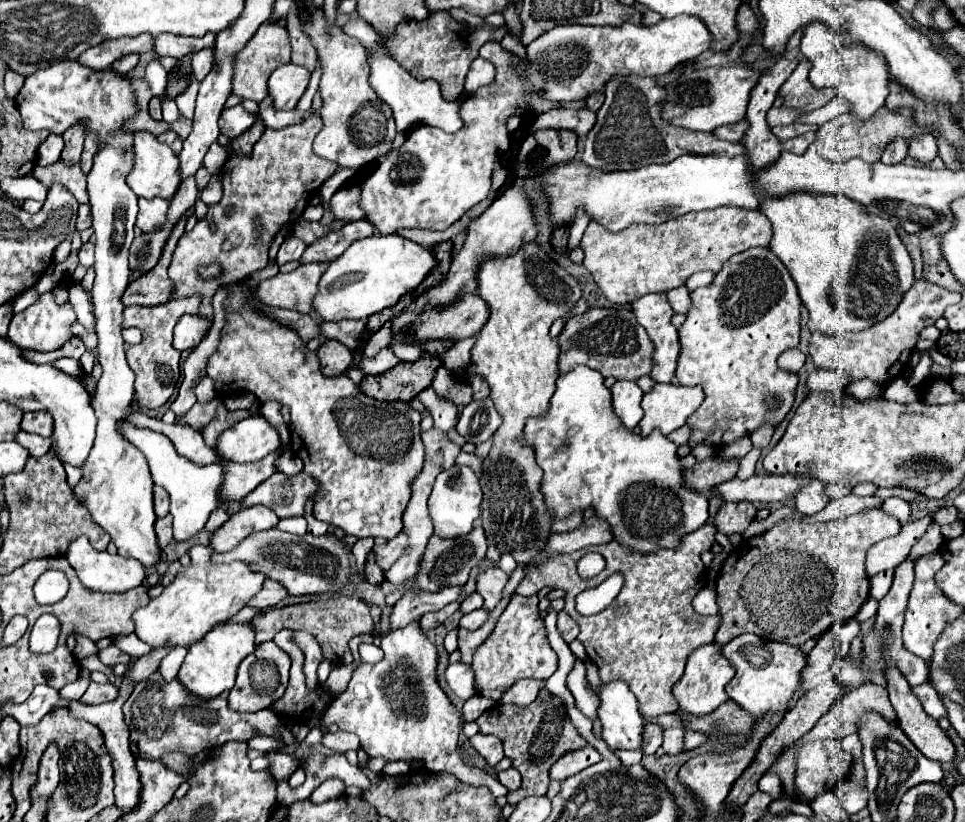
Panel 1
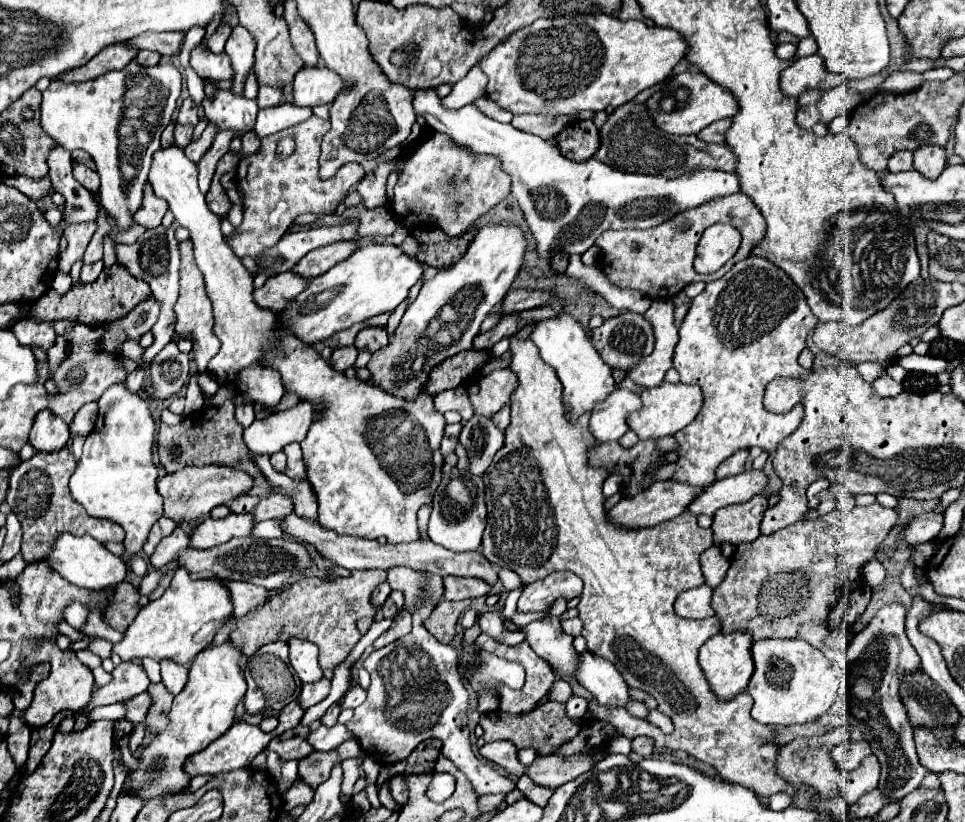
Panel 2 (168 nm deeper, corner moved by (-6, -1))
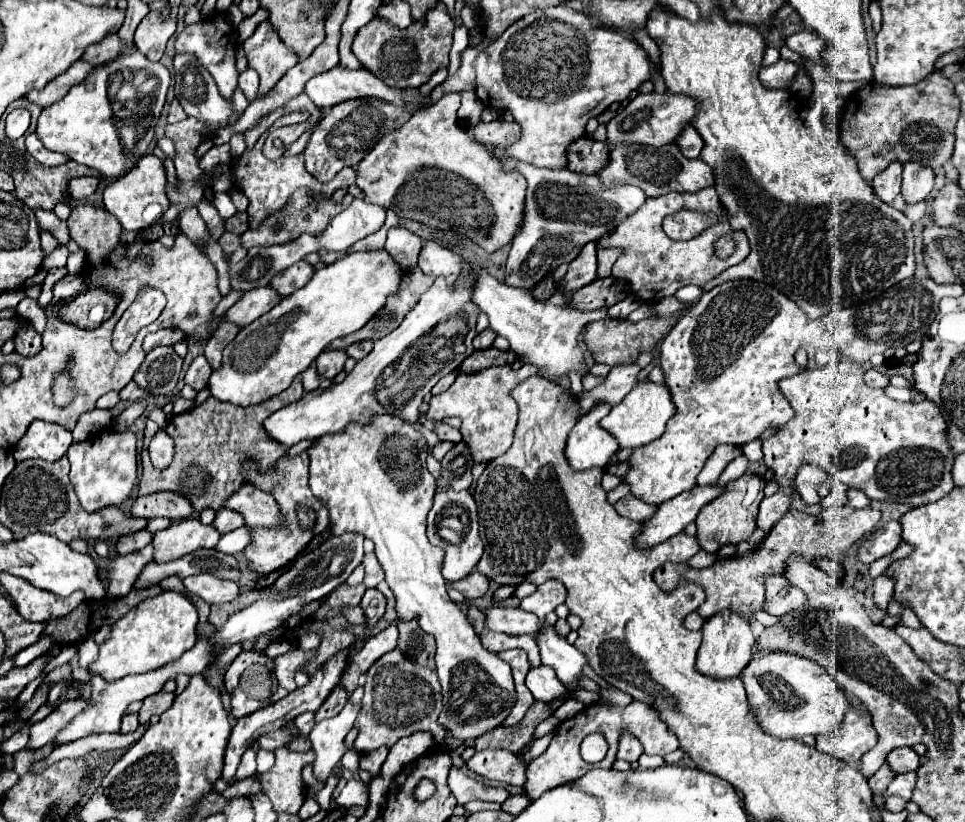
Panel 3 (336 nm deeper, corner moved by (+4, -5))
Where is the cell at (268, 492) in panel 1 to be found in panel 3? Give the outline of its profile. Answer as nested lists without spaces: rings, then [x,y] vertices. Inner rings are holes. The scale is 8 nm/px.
[[[220,508],[216,512],[216,520],[212,522],[212,526],[220,532],[220,534],[226,534],[226,532],[232,532],[240,526],[244,526],[244,518],[234,512],[234,510],[228,510],[228,508]]]

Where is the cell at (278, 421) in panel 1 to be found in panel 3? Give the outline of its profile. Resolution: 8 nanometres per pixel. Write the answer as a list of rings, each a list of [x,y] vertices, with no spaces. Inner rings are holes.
[[[386,250],[354,252],[336,260],[330,266],[316,270],[304,288],[282,298],[270,312],[244,326],[238,332],[238,336],[224,348],[222,366],[212,372],[208,382],[210,394],[222,402],[230,402],[242,408],[262,404],[278,396],[294,382],[298,374],[302,374],[316,360],[320,352],[326,350],[326,346],[332,340],[344,338],[360,330],[384,306],[386,298],[398,290],[402,276],[402,268],[392,260],[392,256]]]

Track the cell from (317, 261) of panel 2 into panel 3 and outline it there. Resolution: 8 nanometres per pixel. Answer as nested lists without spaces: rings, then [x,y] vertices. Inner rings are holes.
[[[302,260],[302,262],[292,264],[290,268],[278,272],[270,280],[270,288],[278,290],[278,294],[284,298],[284,296],[296,292],[298,288],[302,288],[312,278],[312,274],[314,274],[314,268]]]

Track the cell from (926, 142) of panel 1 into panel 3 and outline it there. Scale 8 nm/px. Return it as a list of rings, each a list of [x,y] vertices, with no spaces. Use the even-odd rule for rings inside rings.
[[[908,162],[902,172],[902,198],[906,206],[914,206],[924,202],[934,188],[934,170],[926,170],[926,166],[918,166],[916,162]]]

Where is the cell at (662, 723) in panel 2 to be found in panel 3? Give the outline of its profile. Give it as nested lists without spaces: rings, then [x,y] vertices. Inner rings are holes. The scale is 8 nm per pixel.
[[[632,700],[628,706],[620,708],[620,706],[608,706],[608,704],[596,702],[596,704],[586,706],[574,718],[563,721],[555,731],[554,738],[552,738],[548,748],[546,748],[546,752],[528,764],[526,782],[524,782],[524,790],[526,790],[528,798],[536,800],[546,790],[552,790],[552,788],[556,788],[560,784],[568,784],[568,782],[584,776],[592,768],[612,768],[612,764],[616,760],[618,736],[620,736],[622,730],[630,730],[634,736],[638,736],[638,740],[646,748],[646,754],[666,756],[668,752],[674,752],[674,750],[680,748],[680,742],[678,742],[676,734],[666,726],[666,722],[660,720],[658,710],[652,708],[650,704]],[[592,732],[602,732],[604,738],[608,740],[608,746],[610,746],[606,758],[602,762],[598,762],[598,764],[588,764],[580,756],[580,744],[582,744],[584,736],[588,736]]]

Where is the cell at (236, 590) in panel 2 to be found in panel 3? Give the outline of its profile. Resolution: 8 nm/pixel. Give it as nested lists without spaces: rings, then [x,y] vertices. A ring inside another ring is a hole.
[[[198,574],[184,578],[184,586],[188,592],[198,594],[208,604],[226,604],[238,596],[238,584],[232,580],[216,578],[214,574]]]

